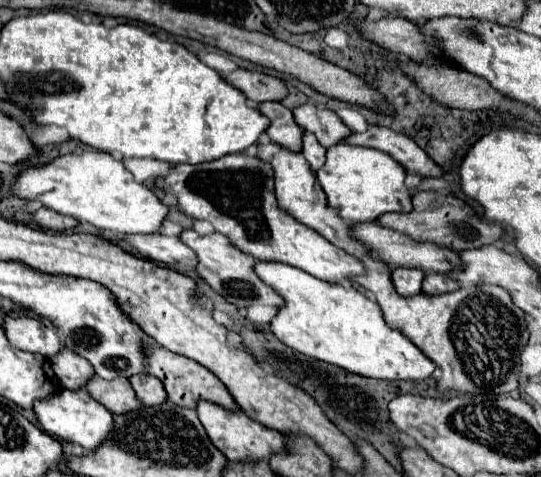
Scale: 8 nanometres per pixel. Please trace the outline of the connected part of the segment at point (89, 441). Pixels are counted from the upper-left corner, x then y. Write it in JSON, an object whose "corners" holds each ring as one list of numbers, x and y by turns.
{"corners":[[82,388,82,390,60,390,58,394,54,394,48,400,38,400,34,404,34,412,36,412,42,428,50,436,56,436,56,438,66,440,66,442,76,442,84,450,90,450,90,452,94,448,98,448,114,432,114,414,110,410,106,410,106,406,96,402,86,392,86,388]]}

